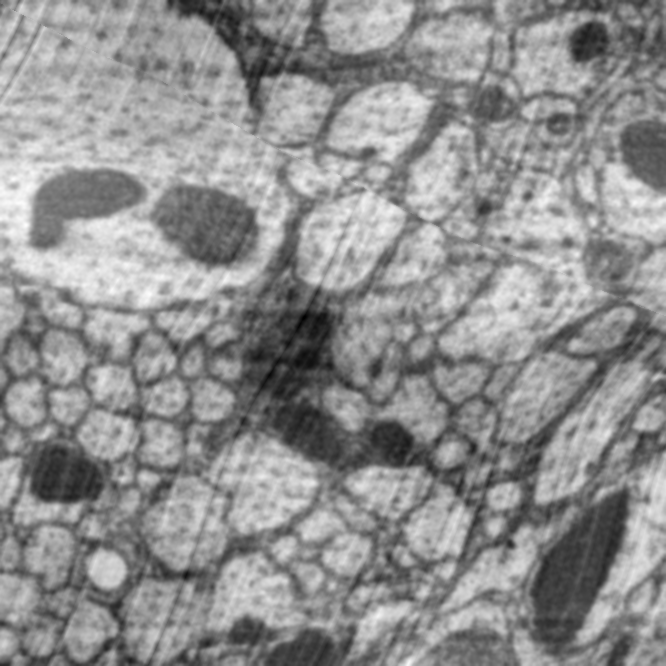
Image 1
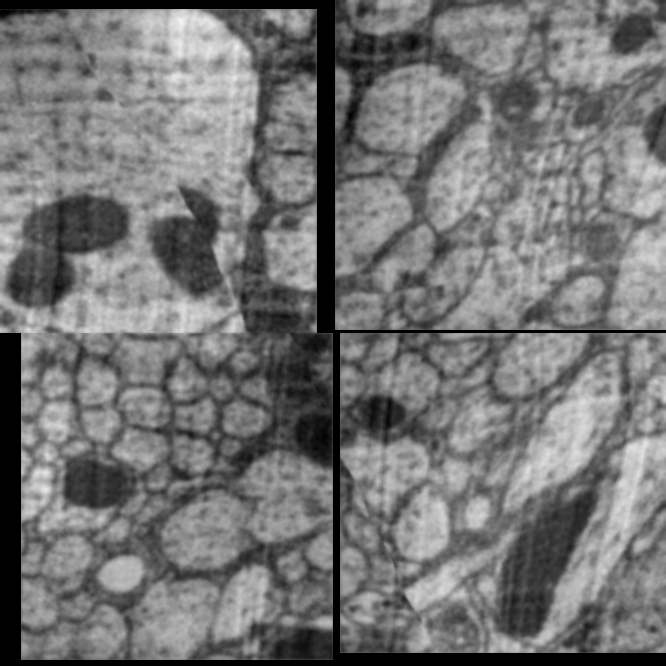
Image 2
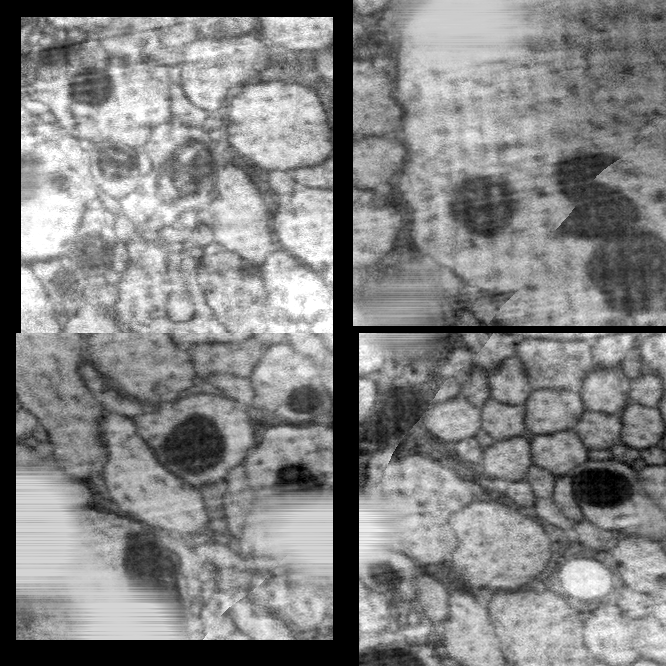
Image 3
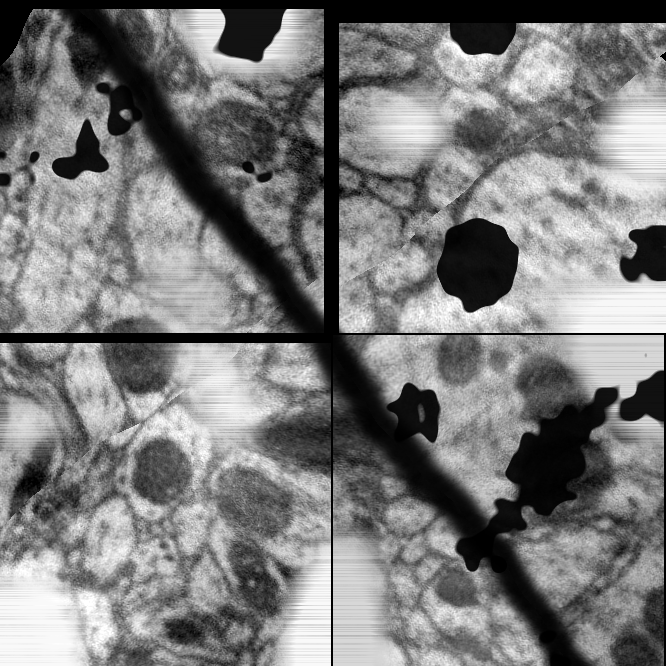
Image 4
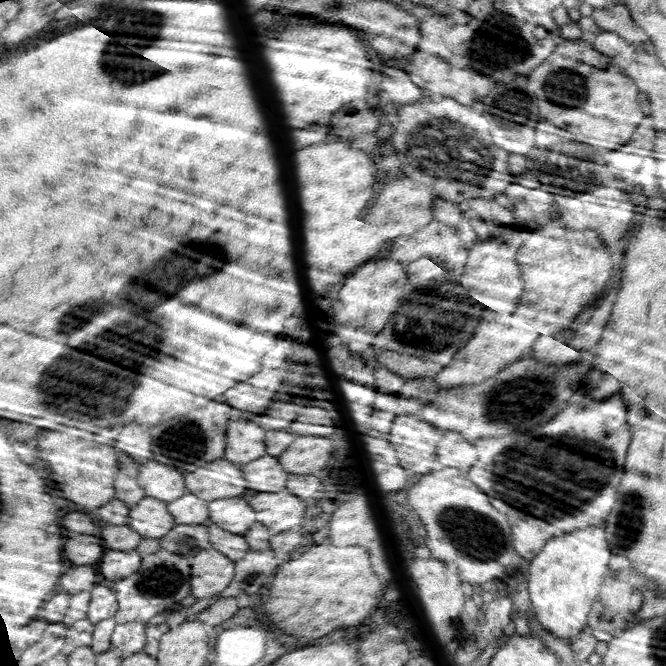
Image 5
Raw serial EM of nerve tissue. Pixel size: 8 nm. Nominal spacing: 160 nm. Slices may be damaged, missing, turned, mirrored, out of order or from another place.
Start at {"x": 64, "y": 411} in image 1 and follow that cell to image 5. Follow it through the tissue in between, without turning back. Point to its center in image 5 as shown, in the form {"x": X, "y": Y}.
{"x": 189, "y": 510}

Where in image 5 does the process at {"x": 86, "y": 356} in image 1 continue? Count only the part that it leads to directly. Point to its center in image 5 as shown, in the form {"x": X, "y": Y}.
{"x": 158, "y": 481}

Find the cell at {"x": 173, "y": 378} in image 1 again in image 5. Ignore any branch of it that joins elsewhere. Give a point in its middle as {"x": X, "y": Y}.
{"x": 264, "y": 475}

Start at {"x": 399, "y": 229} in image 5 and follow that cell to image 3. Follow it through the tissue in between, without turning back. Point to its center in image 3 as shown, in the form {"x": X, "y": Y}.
{"x": 238, "y": 217}

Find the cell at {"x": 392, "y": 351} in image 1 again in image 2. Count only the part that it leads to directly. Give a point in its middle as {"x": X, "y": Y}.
{"x": 387, "y": 343}

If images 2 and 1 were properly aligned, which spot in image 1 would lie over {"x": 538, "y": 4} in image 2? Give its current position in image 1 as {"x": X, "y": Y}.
{"x": 503, "y": 25}

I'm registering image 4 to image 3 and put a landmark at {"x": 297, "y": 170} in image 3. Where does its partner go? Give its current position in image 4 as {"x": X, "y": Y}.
{"x": 381, "y": 180}

